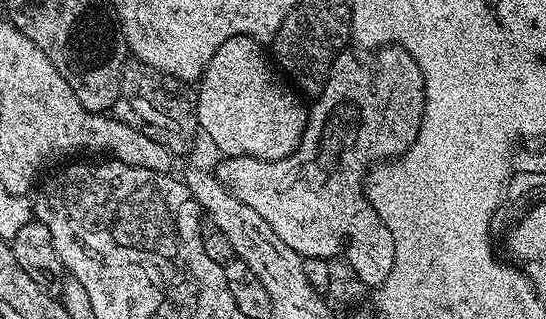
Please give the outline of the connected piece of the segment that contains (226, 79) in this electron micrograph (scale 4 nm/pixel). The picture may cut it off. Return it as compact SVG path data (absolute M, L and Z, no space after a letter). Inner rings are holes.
M244 34L233 36L225 40L217 52L213 52L213 60L209 60L202 78L198 79L195 116L199 119L200 131L211 137L220 155L247 154L250 158L263 158L266 162L272 162L274 158L289 156L301 144L307 127L308 107L305 102L303 106L302 100L283 83L284 75L273 65L268 51L263 50L266 49L256 38Z

